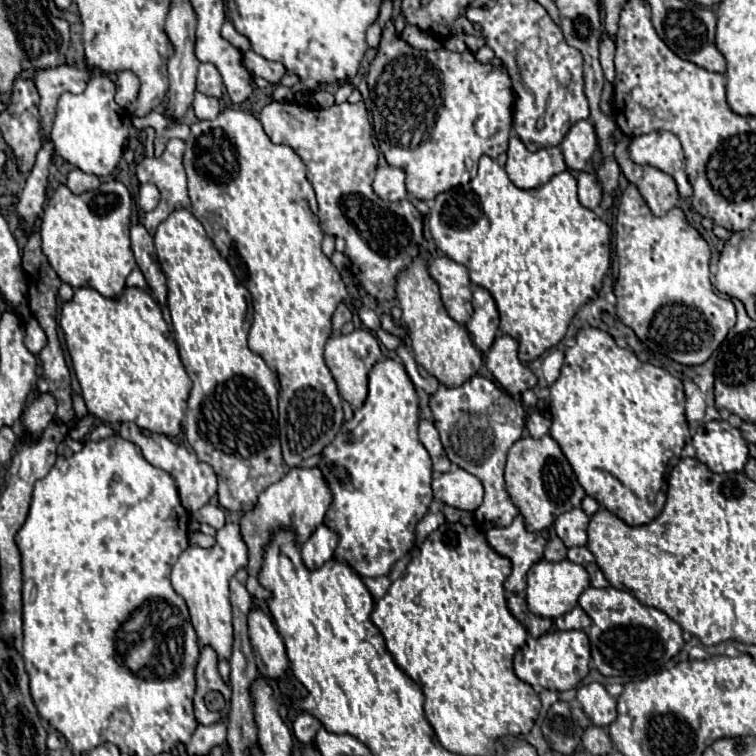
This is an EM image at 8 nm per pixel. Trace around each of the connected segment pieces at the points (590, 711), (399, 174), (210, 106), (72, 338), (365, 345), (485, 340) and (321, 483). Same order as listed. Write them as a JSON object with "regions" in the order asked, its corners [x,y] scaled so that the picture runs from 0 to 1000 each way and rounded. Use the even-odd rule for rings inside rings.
{"regions":[[[[780,903],[780,906],[765,909],[762,925],[767,927],[772,943],[791,962],[802,962],[817,948],[815,925],[804,919],[804,914],[796,903]]],[[[500,221],[497,234],[495,234],[495,253],[500,261],[505,261],[508,266],[532,266],[540,261],[537,245],[534,245],[534,224],[526,221]]],[[[265,120],[257,123],[257,136],[254,136],[254,142],[257,142],[262,157],[283,157],[283,155],[291,149],[288,131],[286,131],[286,128],[278,128],[278,126],[270,126],[270,123],[265,123]]],[[[116,380],[101,382],[98,396],[82,406],[79,433],[87,446],[95,485],[106,504],[116,546],[140,560],[175,557],[188,567],[214,573],[220,578],[233,578],[241,570],[254,504],[235,472],[235,456],[217,427],[214,409],[198,393],[198,388],[180,380],[167,380],[159,396],[140,396]]],[[[468,435],[460,443],[442,443],[431,454],[429,475],[447,509],[450,525],[458,528],[468,541],[474,541],[487,522],[487,493],[489,493],[492,483],[505,475],[505,464],[503,464],[497,443],[487,435]]],[[[627,380],[624,403],[627,403],[627,417],[622,419],[616,433],[624,440],[627,456],[643,467],[653,454],[659,438],[659,409],[651,390],[640,380]]],[[[389,618],[378,626],[378,631],[373,631],[368,639],[357,642],[344,657],[341,665],[336,671],[336,676],[323,679],[320,689],[317,689],[317,700],[320,700],[320,713],[328,721],[331,729],[331,742],[328,742],[328,761],[339,763],[341,753],[347,747],[347,724],[352,721],[352,716],[357,716],[360,705],[370,697],[381,697],[389,702],[394,721],[399,721],[413,702],[426,692],[434,671],[439,665],[439,647],[429,631],[429,626],[421,618]]]]}

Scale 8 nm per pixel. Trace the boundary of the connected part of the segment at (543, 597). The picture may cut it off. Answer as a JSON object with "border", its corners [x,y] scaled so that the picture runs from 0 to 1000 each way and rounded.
{"border":[[[717,739],[717,742],[706,745],[698,758],[698,776],[696,776],[698,806],[706,813],[735,819],[735,816],[751,811],[754,806],[759,806],[759,800],[765,800],[765,790],[775,776],[780,776],[780,766],[770,747],[762,747],[751,739],[738,742],[738,745]]]}

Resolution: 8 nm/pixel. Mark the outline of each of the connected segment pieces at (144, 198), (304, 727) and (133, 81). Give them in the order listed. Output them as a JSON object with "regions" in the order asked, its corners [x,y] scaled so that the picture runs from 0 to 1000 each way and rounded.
{"regions":[[[[190,242],[190,245],[185,245],[183,271],[185,271],[190,279],[198,279],[198,276],[204,276],[204,271],[209,271],[209,263],[212,263],[212,255],[209,255],[206,245],[198,245],[198,242]]],[[[397,943],[386,959],[386,967],[397,983],[410,983],[410,980],[415,980],[415,972],[423,962],[426,959],[418,948],[413,948],[410,943]]],[[[172,94],[156,97],[153,136],[167,144],[180,131],[180,126],[183,126],[183,104],[177,102],[177,97],[172,97]]]]}

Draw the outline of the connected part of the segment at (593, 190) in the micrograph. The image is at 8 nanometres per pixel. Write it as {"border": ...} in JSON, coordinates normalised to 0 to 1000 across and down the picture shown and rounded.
{"border":[[[770,226],[765,231],[765,263],[772,274],[778,276],[788,276],[794,271],[794,263],[796,263],[796,250],[791,245],[791,237],[788,231],[783,229],[775,229]]]}

